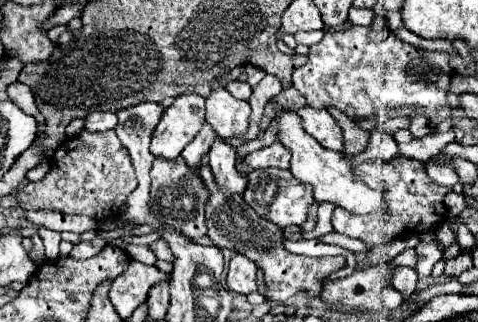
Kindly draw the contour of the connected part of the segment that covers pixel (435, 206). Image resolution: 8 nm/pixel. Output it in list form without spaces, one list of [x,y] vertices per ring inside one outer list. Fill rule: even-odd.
[[[401,158],[383,162],[383,160],[375,160],[375,162],[363,162],[355,168],[355,176],[369,184],[371,188],[379,190],[385,198],[385,202],[389,204],[387,212],[381,214],[369,214],[369,216],[353,216],[349,212],[345,212],[343,208],[335,208],[333,212],[333,230],[351,238],[359,238],[361,242],[367,244],[367,250],[371,250],[373,246],[379,246],[403,232],[409,230],[417,230],[417,232],[429,232],[433,228],[437,228],[439,224],[443,224],[447,208],[443,204],[445,198],[445,190],[437,184],[433,184],[429,180],[429,176],[425,174],[425,170],[413,162],[405,162],[403,170],[401,170]]]

